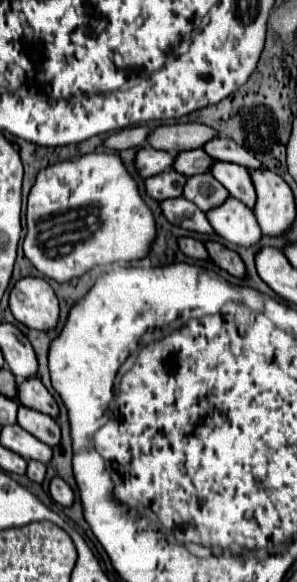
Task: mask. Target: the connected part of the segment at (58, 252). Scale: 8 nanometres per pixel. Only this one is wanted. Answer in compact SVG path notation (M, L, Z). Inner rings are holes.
M86 154L78 160L58 162L46 170L40 170L28 196L24 254L44 276L54 278L56 282L68 282L82 276L96 264L104 266L120 260L138 260L148 254L154 234L156 228L150 208L140 198L138 186L124 168L122 160L112 154Z

